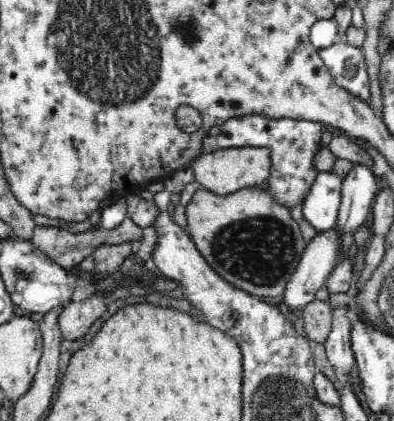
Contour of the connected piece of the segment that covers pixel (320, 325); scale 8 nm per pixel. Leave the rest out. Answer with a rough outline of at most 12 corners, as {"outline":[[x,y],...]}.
{"outline":[[316,300],[302,312],[307,339],[324,344],[332,331],[334,309]]}

